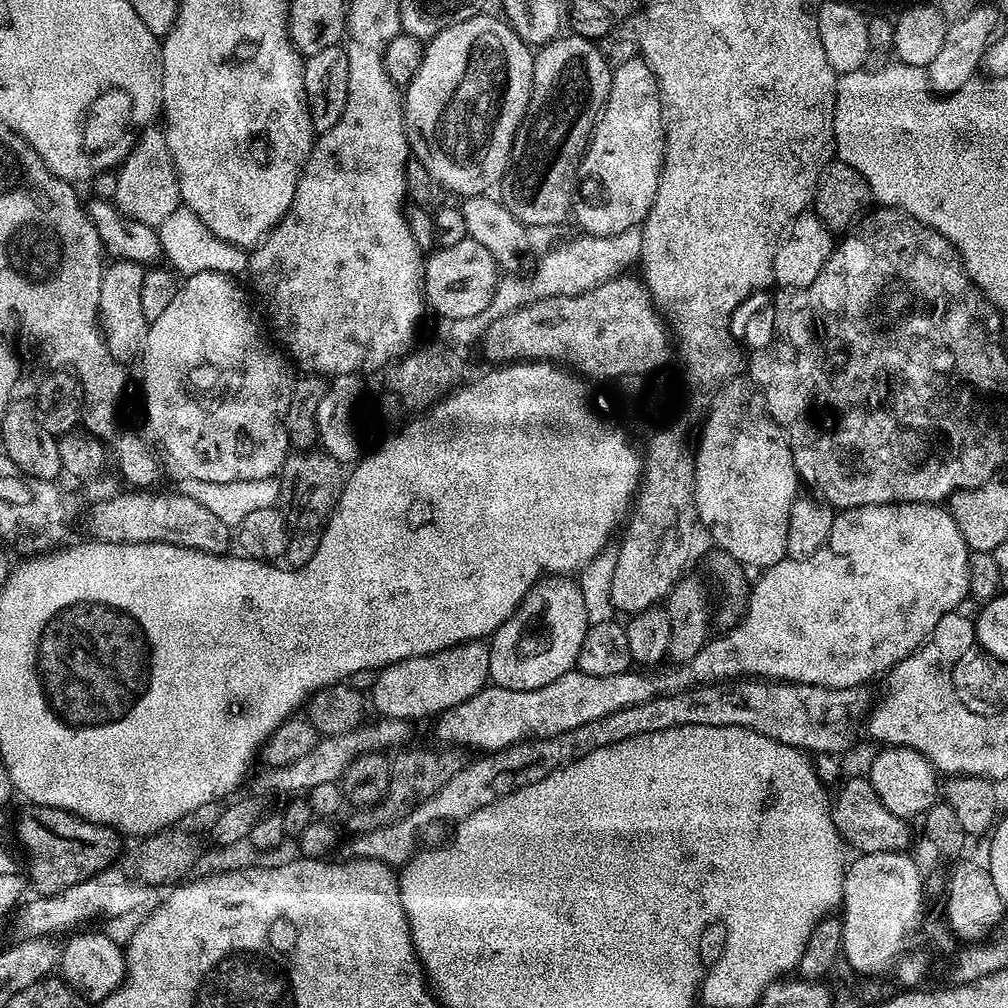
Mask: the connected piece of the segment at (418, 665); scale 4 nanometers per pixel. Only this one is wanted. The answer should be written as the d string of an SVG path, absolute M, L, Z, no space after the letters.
M470 640L429 656L415 656L381 668L370 691L370 704L390 720L424 720L435 718L478 694L489 683L490 654L488 644Z

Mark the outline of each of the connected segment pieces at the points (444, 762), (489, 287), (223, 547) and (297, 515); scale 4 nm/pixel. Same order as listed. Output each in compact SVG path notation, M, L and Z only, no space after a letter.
M440 750L444 752L400 752L397 751L390 760L388 785L380 800L373 801L357 807L356 812L348 816L348 828L352 834L378 830L382 826L390 826L398 822L408 812L413 812L426 798L430 798L433 792L437 792L458 770L462 767L461 753L456 750Z
M467 239L457 242L455 246L436 248L433 256L427 257L424 265L424 294L426 304L440 316L445 316L445 321L451 322L460 318L469 318L478 315L480 311L486 310L491 299L494 298L496 283L498 281L498 265L496 259L482 246L482 242L474 242Z
M152 490L124 491L128 492L102 501L93 510L92 532L97 541L106 544L176 544L180 548L208 552L211 556L223 556L233 547L233 529L194 498L179 491L156 494Z
M296 450L284 460L284 466L278 473L280 498L278 507L288 524L288 550L286 560L293 569L306 566L314 558L314 550L322 542L324 528L336 504L344 493L346 483L345 465L339 464L330 453L323 450Z

